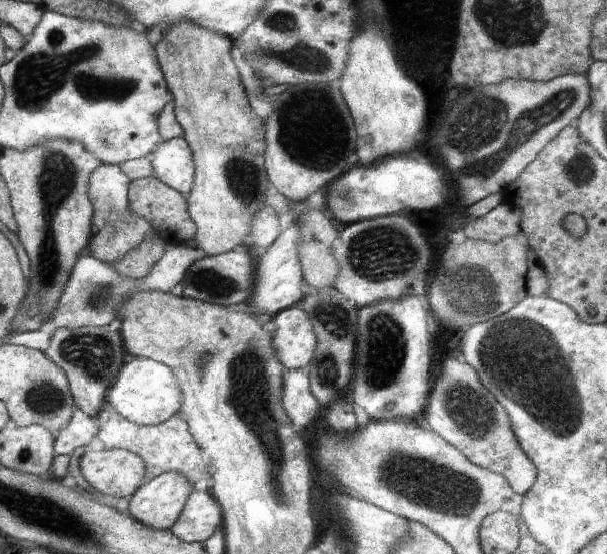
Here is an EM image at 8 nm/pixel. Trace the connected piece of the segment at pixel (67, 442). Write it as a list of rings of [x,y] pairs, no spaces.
[[[75,407],[70,422],[54,440],[53,453],[71,457],[78,448],[86,448],[92,442],[92,438],[98,434],[98,428],[96,416],[92,417]]]

